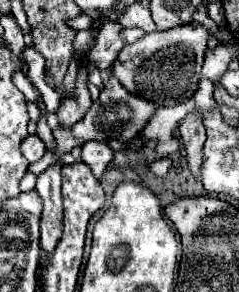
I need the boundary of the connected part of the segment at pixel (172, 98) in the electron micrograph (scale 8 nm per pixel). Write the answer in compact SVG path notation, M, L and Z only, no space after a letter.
M181 25L167 31L147 33L141 41L127 45L117 53L111 73L133 95L153 101L155 105L179 105L191 99L201 77L203 55L207 49L209 31L201 25Z

